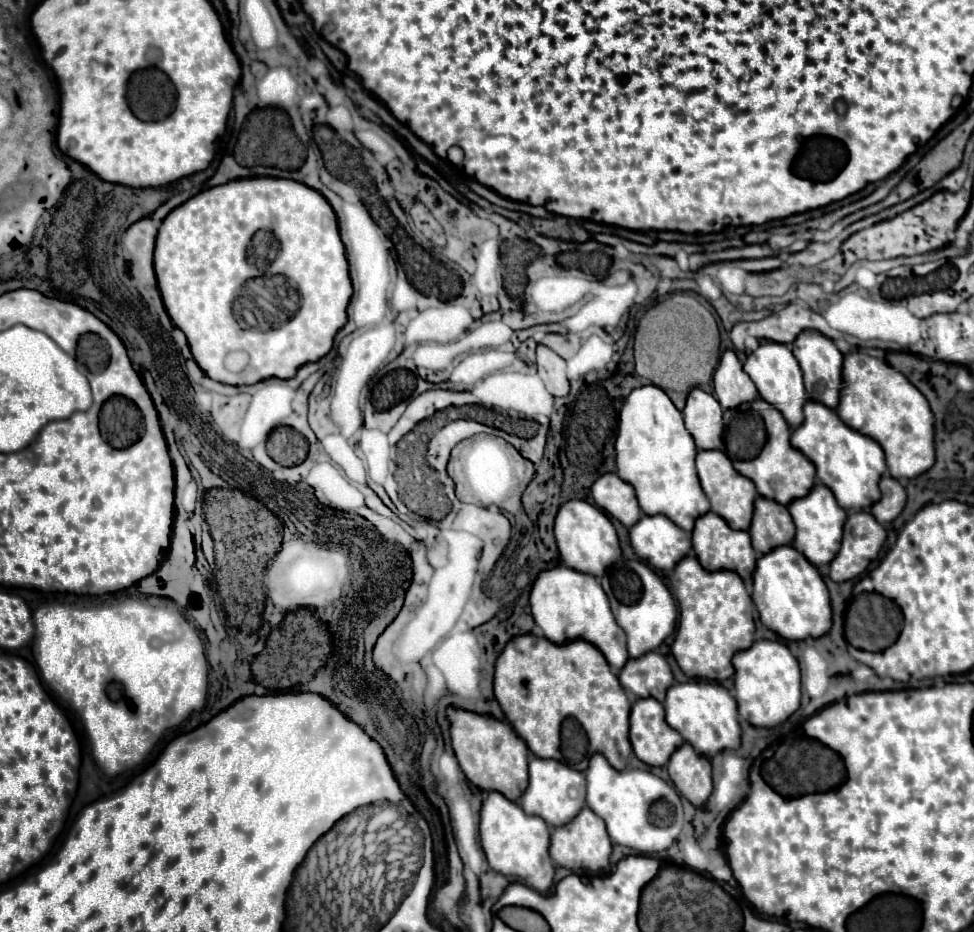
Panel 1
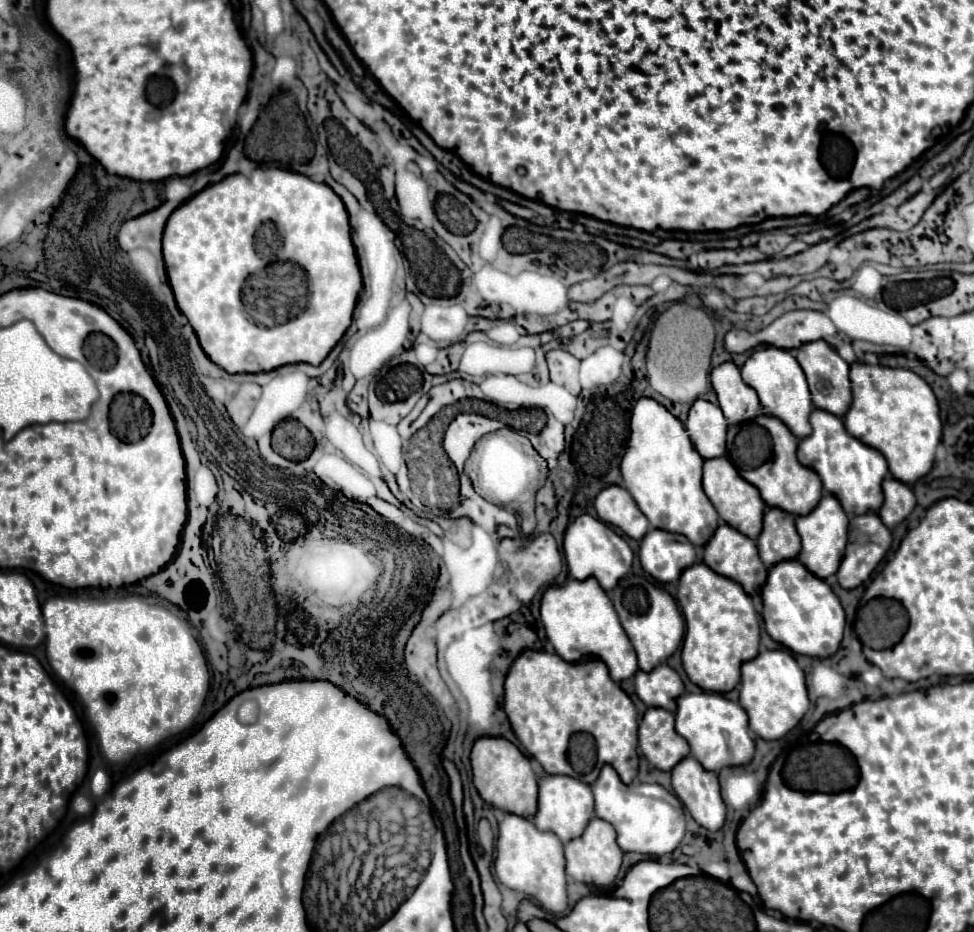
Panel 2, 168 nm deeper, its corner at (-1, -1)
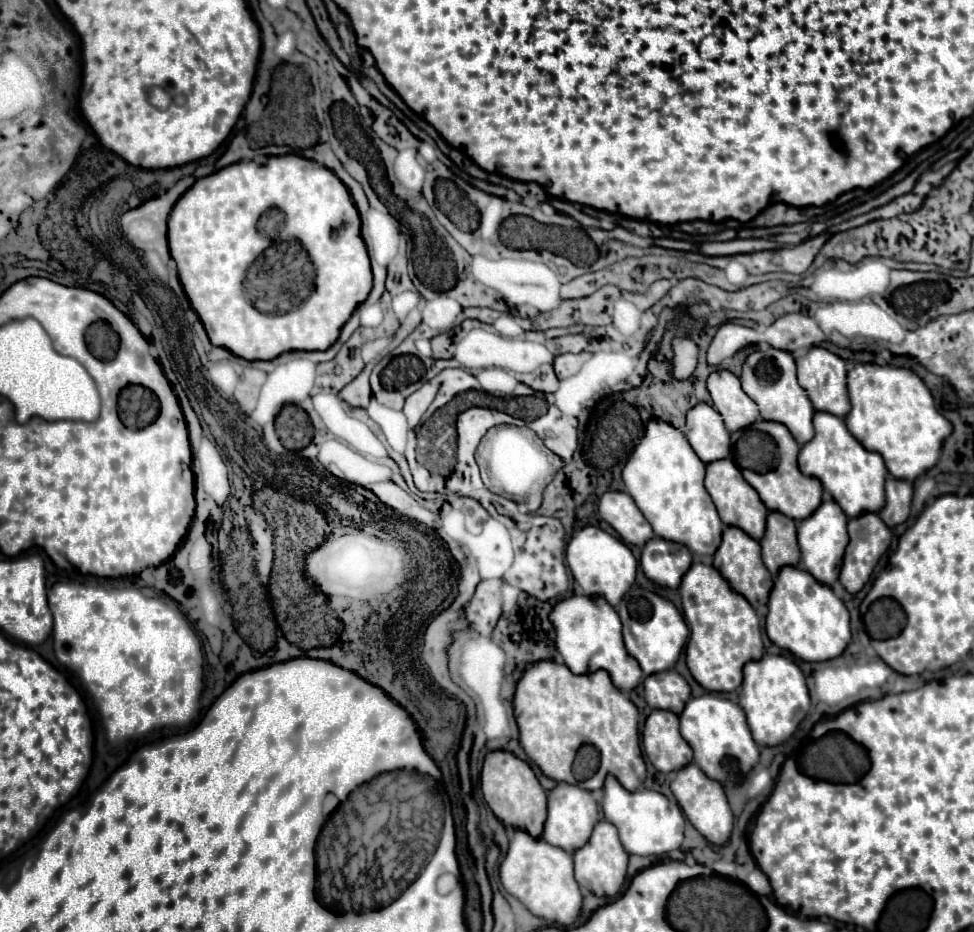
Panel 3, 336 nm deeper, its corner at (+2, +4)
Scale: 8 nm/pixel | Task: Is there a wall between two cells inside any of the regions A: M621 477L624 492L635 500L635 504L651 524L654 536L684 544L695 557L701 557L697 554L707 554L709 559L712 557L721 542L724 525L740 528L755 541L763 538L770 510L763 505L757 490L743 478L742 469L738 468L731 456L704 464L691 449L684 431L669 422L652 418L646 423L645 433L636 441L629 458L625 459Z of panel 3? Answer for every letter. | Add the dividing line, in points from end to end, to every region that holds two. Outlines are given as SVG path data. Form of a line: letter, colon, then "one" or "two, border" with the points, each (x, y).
A: two, border (706, 465), (703, 479), (704, 488), (724, 524)

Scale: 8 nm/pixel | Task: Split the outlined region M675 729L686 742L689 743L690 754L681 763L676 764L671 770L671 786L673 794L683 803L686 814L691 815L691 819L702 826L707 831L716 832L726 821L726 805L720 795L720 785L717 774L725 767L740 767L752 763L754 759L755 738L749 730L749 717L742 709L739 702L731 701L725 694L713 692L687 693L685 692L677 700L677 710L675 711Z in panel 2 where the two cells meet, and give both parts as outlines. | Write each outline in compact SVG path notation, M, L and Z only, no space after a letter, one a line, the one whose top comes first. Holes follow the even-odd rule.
M685 692L677 700L675 729L689 743L689 756L697 759L706 771L718 774L725 767L748 765L754 759L755 738L748 732L748 714L739 702L727 699L725 694Z
M692 756L685 757L681 763L676 764L671 770L671 786L673 794L683 803L686 814L691 815L691 819L702 826L707 831L716 832L726 821L726 805L720 795L720 785L717 773L706 771L702 764Z

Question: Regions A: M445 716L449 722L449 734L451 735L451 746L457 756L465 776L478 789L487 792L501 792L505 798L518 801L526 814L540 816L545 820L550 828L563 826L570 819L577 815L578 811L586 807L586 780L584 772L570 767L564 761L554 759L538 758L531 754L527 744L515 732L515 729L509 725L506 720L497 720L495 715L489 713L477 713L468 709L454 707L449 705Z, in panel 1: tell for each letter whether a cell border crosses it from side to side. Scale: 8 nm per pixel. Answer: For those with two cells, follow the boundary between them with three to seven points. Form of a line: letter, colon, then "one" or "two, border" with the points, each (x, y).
A: two, border (529, 755), (526, 763), (526, 784), (518, 800)

